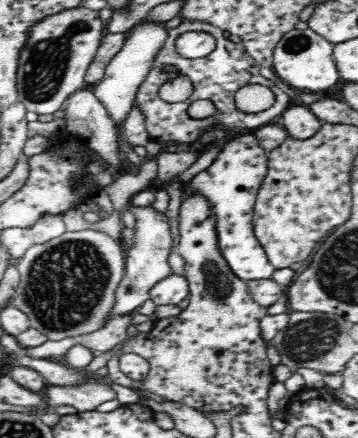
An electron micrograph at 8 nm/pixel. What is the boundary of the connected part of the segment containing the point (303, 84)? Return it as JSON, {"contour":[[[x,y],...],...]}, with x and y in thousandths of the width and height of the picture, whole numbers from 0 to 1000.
{"contour":[[[821,59],[771,100],[760,155],[788,185],[821,203],[916,217],[955,187],[930,135],[933,103],[866,64],[838,68]]]}

